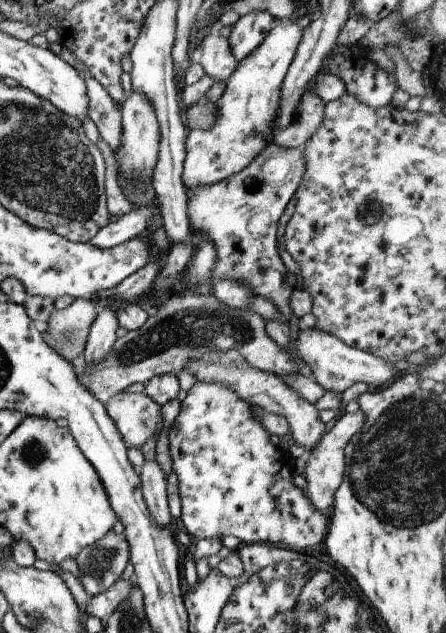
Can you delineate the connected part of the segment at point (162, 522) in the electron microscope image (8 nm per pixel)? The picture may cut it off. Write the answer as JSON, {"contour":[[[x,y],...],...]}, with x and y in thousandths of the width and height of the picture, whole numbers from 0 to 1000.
{"contour":[[[348,725],[339,730],[323,730],[309,754],[321,793],[343,818],[343,826],[357,834],[381,834],[388,825],[374,804],[372,757],[361,736],[348,730]]]}

